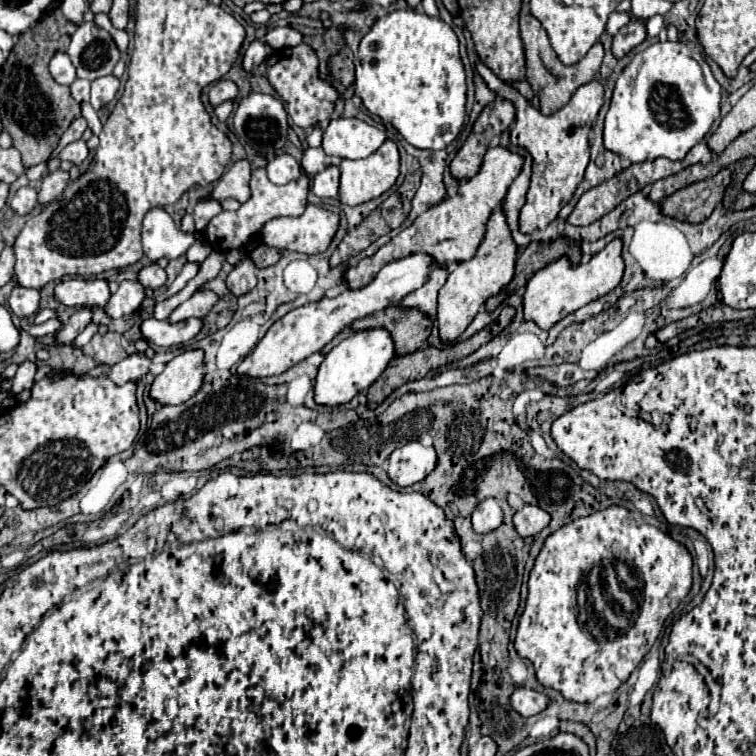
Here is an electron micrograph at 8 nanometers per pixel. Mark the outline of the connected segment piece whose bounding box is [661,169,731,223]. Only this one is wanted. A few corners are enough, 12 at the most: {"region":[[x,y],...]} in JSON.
{"region":[[731,169],[663,199],[661,213],[701,223],[721,203]]}

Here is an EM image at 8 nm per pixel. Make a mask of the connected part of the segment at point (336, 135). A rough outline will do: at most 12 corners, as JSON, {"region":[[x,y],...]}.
{"region":[[331,119],[323,151],[365,159],[385,133],[361,119]]}

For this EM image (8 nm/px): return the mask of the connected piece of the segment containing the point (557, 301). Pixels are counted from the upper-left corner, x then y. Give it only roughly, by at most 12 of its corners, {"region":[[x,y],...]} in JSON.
{"region":[[621,239],[589,263],[561,257],[523,293],[525,321],[551,329],[623,277]]}

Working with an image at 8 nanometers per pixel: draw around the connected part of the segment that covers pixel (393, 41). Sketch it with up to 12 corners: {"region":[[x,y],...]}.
{"region":[[395,9],[363,35],[355,95],[419,149],[465,119],[453,29]]}

